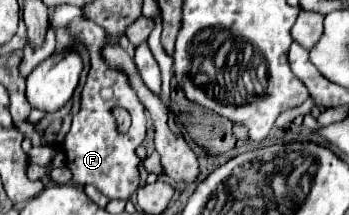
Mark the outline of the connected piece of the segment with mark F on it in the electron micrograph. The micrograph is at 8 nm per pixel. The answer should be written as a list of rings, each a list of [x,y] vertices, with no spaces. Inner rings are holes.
[[[84,16],[72,20],[70,31],[75,38],[85,43],[89,57],[91,57],[91,69],[81,93],[81,109],[77,115],[73,115],[71,129],[67,133],[67,167],[73,173],[73,183],[77,187],[95,185],[107,199],[129,199],[137,187],[139,187],[139,167],[141,159],[135,153],[135,145],[139,147],[145,139],[145,107],[141,105],[137,93],[129,85],[129,79],[123,71],[117,71],[109,67],[103,57],[101,49],[107,41],[105,31]],[[113,107],[125,107],[133,117],[133,131],[127,135],[121,135],[115,127],[115,119],[111,115]]]

